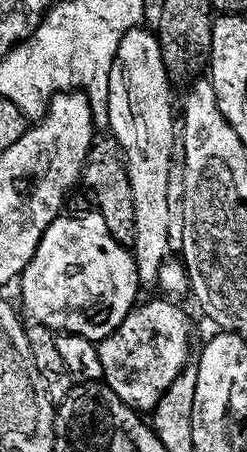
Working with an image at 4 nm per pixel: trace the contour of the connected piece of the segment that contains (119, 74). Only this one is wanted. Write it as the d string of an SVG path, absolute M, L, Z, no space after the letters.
M138 27L127 31L115 51L115 59L111 63L109 76L109 123L108 132L118 143L125 155L125 166L129 172L131 183L131 199L135 199L135 239L132 248L135 250L138 282L156 282L157 272L170 252L168 247L168 207L167 179L171 168L172 127L175 120L173 101L169 98L171 78L165 64L161 48L157 42L156 32Z

